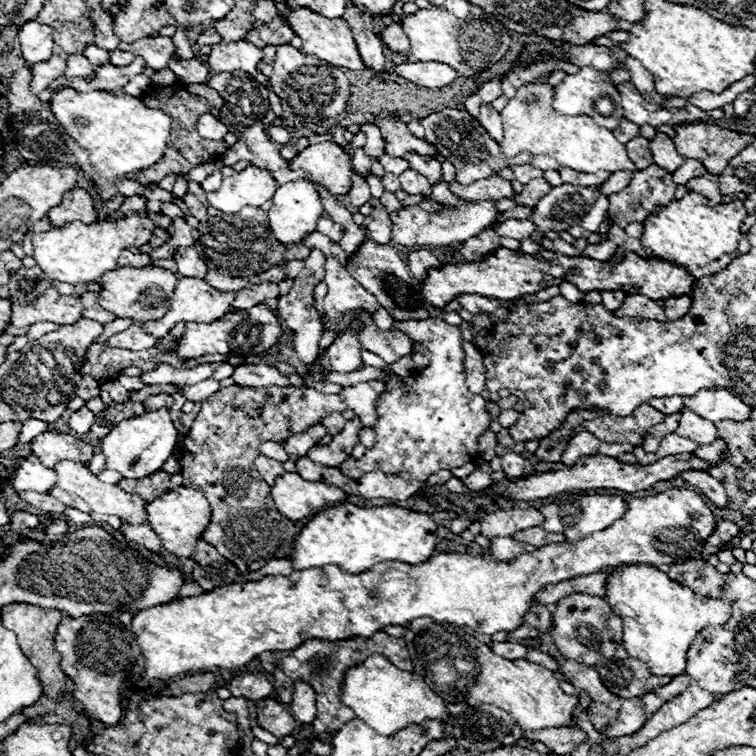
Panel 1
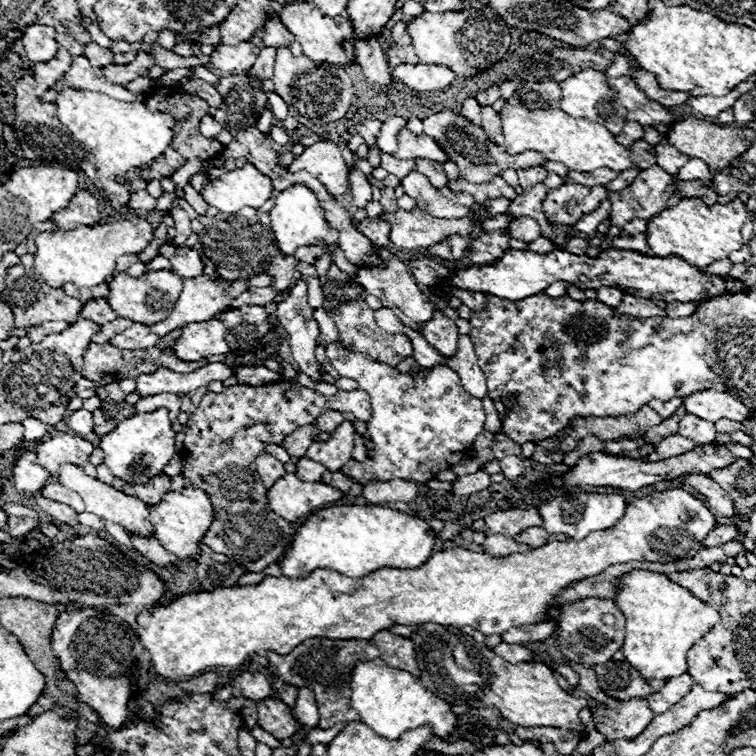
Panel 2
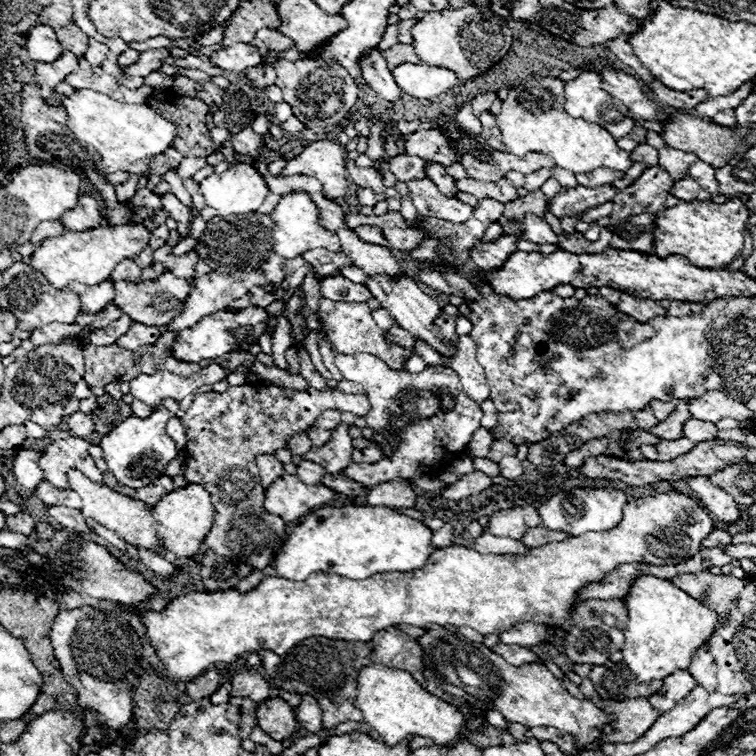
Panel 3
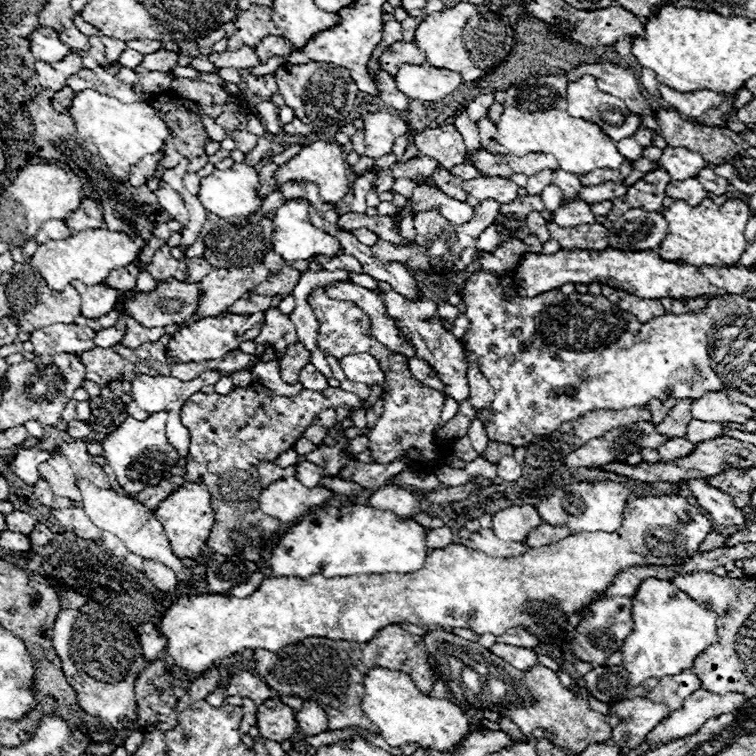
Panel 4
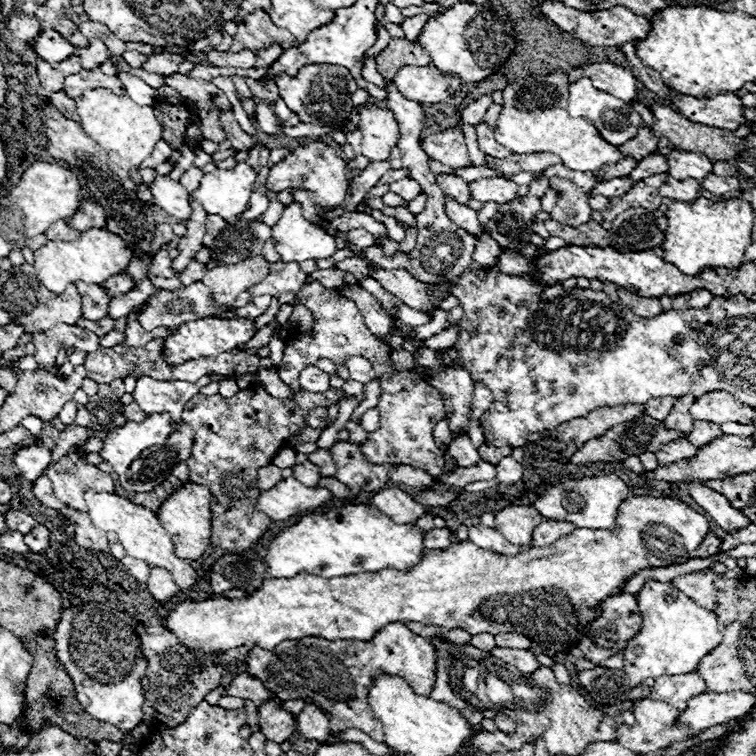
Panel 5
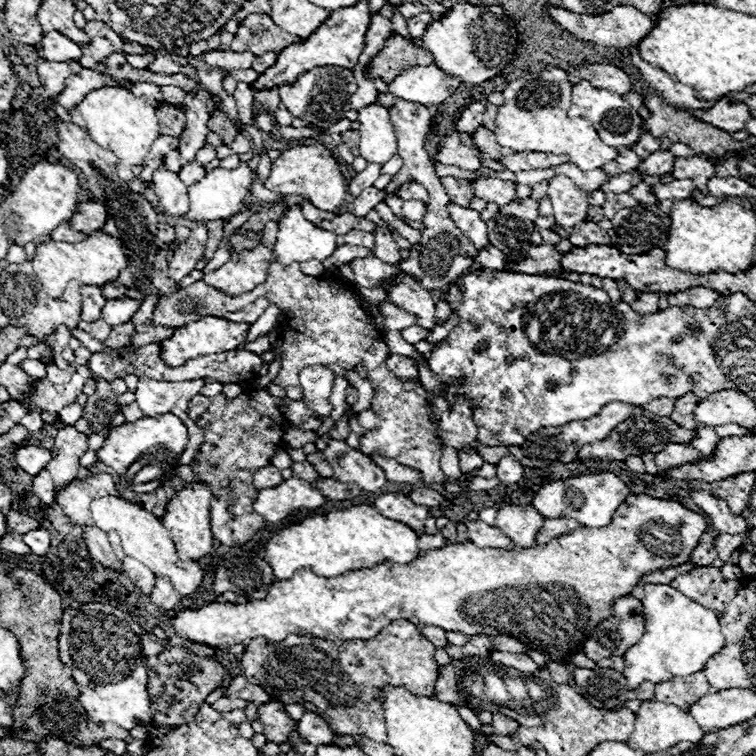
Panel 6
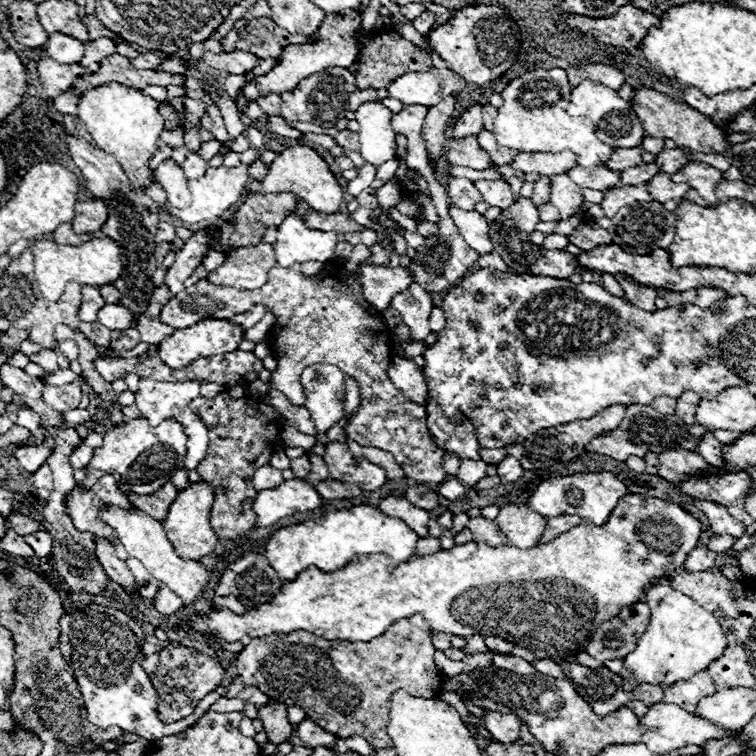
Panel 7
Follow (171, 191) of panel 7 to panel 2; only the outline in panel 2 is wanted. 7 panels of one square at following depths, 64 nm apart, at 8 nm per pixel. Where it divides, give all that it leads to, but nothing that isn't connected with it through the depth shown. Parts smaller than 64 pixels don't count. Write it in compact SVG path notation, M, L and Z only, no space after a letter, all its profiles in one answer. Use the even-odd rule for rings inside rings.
M172 202L168 212L170 212L170 216L174 218L174 230L176 230L176 236L174 236L174 244L172 244L172 246L180 246L180 244L184 244L186 238L192 234L192 230L190 230L190 218L188 218L188 214L180 208L178 202Z

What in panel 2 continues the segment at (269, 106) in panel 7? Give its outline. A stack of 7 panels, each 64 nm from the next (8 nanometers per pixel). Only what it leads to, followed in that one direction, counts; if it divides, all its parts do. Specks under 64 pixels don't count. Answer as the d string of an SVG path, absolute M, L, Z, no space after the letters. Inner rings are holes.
M264 48L260 52L260 58L256 60L256 66L248 70L248 76L256 80L270 80L274 76L274 60L276 60L276 48Z

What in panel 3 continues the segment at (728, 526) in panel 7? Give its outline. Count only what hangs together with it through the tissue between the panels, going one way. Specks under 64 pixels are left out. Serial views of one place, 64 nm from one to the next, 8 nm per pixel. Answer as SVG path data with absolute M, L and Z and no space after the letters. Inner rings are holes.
M688 478L688 486L698 494L700 504L718 520L726 524L734 524L740 520L740 510L736 502L718 486L714 486L708 478Z

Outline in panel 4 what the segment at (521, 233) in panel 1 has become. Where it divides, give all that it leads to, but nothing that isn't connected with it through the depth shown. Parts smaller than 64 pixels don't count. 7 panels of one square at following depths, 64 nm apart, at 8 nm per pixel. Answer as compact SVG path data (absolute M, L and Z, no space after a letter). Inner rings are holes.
M538 212L528 214L528 228L530 228L530 234L536 236L540 242L546 242L550 238L550 234L546 230L546 220Z

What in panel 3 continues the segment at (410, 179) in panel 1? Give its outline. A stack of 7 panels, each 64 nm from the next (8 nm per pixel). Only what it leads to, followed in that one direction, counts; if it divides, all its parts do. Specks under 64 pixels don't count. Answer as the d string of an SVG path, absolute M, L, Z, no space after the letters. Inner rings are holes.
M428 178L410 180L408 188L410 188L410 198L420 216L436 216L454 224L462 224L470 218L474 210L472 206L456 198L444 196Z

